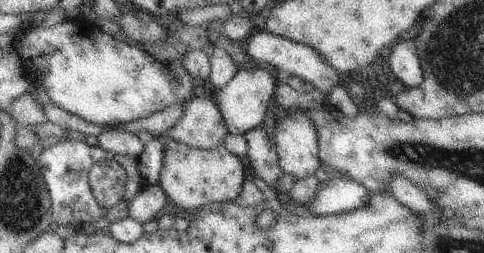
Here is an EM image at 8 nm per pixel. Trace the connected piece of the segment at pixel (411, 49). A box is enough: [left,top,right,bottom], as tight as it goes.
[389,40,423,88]

